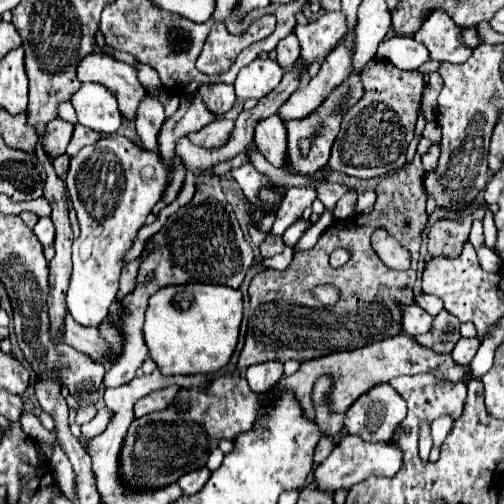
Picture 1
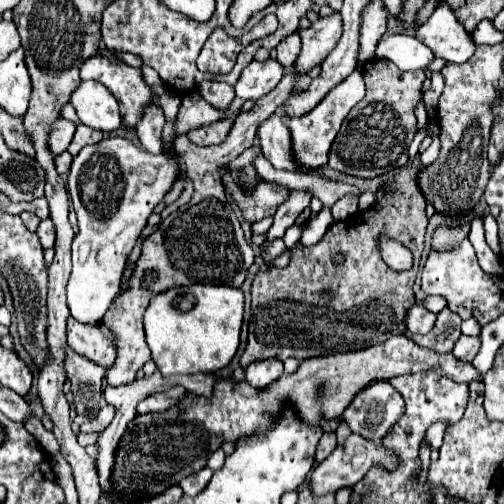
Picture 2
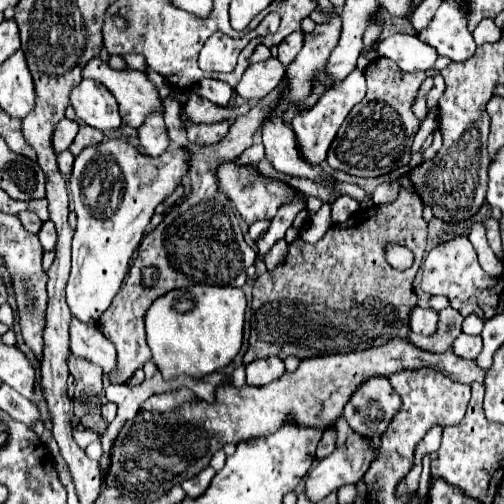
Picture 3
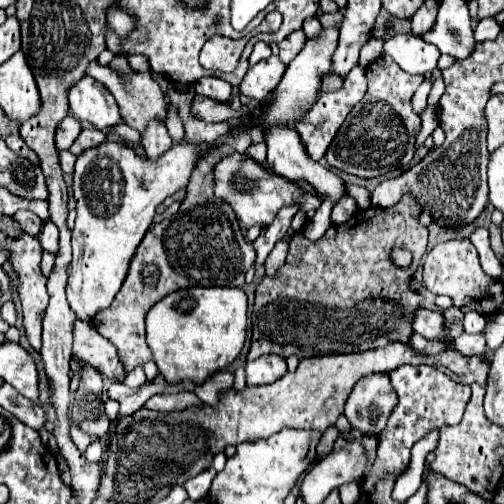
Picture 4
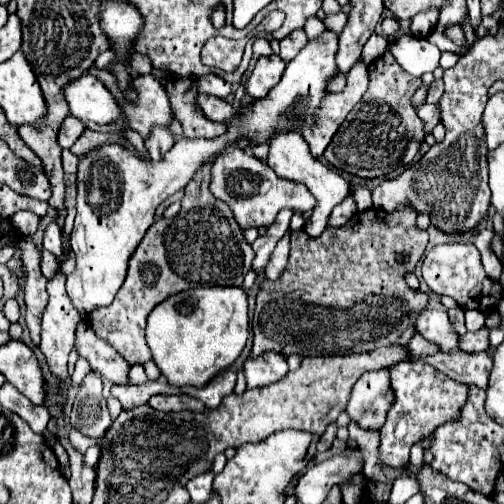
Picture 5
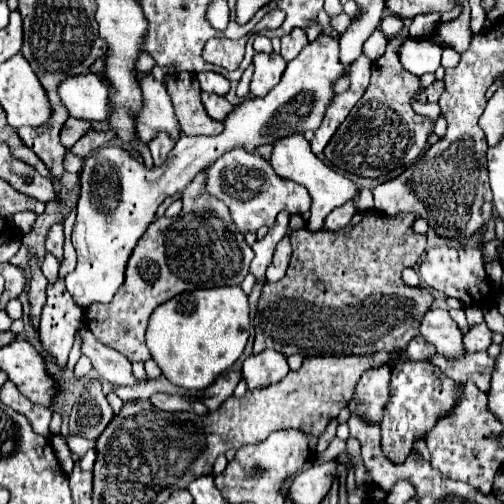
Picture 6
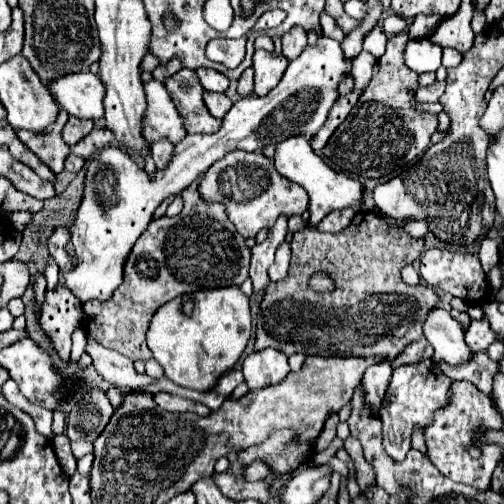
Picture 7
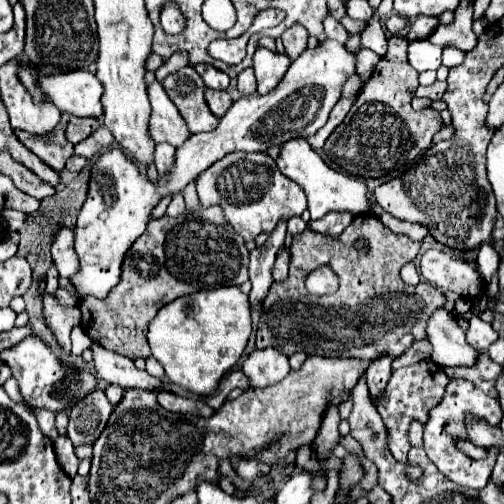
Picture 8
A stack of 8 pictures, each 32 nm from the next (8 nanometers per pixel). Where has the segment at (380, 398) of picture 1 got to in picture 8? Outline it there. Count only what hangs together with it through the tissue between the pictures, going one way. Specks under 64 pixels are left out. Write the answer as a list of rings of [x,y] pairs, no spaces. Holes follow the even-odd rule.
[[[380,354],[380,356],[374,358],[372,364],[368,366],[366,374],[368,374],[368,388],[370,388],[372,398],[376,398],[376,396],[384,390],[384,386],[388,384],[388,378],[390,378],[390,374],[392,374],[390,364],[392,364],[392,358]]]

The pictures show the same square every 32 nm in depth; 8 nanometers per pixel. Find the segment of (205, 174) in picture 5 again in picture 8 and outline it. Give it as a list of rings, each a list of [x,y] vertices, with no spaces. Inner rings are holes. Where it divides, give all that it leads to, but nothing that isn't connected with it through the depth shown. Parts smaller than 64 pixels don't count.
[[[188,184],[182,194],[188,210],[178,218],[162,216],[148,222],[146,232],[140,236],[140,240],[136,240],[136,244],[132,244],[128,256],[124,256],[120,284],[116,284],[116,288],[104,300],[86,296],[80,302],[80,324],[88,332],[88,336],[92,340],[98,338],[104,348],[124,354],[132,360],[150,356],[150,348],[146,342],[148,322],[164,304],[180,296],[198,292],[198,278],[200,290],[240,286],[248,280],[248,250],[244,246],[244,240],[224,220],[222,208],[200,206],[198,214],[196,186]]]

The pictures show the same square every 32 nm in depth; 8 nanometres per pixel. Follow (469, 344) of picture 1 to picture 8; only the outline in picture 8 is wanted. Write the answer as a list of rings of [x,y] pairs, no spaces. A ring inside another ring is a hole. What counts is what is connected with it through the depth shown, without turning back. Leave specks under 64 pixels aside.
[[[472,316],[472,318],[470,318],[470,328],[468,328],[468,332],[466,332],[466,338],[468,338],[468,342],[470,342],[476,350],[484,352],[484,350],[488,350],[488,346],[490,346],[492,342],[498,340],[498,332],[492,328],[492,324],[482,322],[480,318]]]

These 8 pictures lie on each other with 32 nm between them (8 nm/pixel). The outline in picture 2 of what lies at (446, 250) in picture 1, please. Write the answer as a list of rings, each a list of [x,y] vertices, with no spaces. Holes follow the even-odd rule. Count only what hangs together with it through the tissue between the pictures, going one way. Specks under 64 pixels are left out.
[[[468,222],[464,226],[460,226],[460,228],[438,228],[434,232],[434,238],[432,238],[432,248],[434,250],[440,250],[440,248],[446,248],[446,246],[456,244],[462,238],[468,236],[468,230],[470,230]]]

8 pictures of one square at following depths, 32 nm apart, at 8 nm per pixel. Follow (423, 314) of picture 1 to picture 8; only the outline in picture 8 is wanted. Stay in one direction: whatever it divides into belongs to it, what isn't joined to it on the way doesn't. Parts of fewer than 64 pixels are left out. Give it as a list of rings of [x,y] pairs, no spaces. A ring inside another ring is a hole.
[[[438,310],[428,322],[428,340],[434,346],[432,360],[442,368],[452,366],[472,366],[476,364],[476,352],[456,320],[450,318],[446,310]]]

